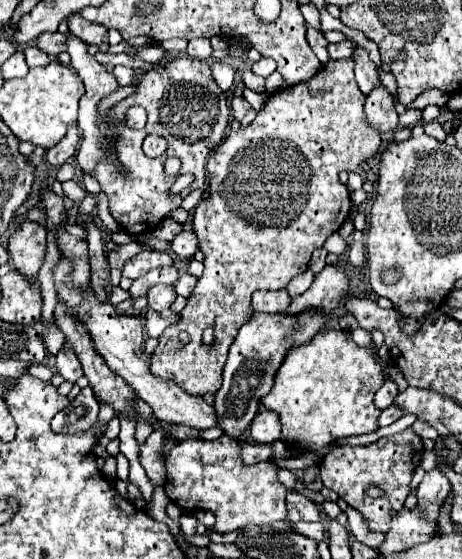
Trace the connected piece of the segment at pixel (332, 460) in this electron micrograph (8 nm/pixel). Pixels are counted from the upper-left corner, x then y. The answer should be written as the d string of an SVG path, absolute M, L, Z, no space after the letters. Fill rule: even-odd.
M406 428L400 434L392 434L388 438L380 438L368 446L340 446L326 454L320 462L320 476L326 488L334 490L348 506L356 508L366 520L373 532L387 534L391 528L391 509L402 510L406 496L410 494L410 478L414 468L420 464L424 452L422 438ZM368 486L380 486L386 495L370 498L364 490Z

